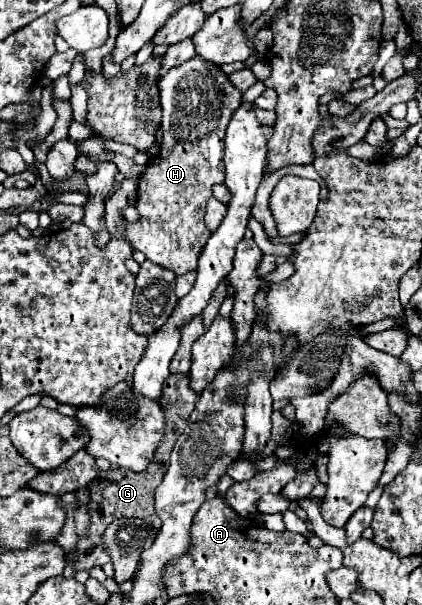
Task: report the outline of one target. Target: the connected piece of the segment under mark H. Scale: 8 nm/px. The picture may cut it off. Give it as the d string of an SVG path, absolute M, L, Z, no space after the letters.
M193 57L181 67L173 67L159 81L159 99L163 109L163 143L157 157L147 163L147 169L139 179L135 203L139 221L125 225L125 239L133 251L145 253L151 263L171 269L179 277L195 269L197 257L211 235L211 231L205 227L205 208L211 199L211 187L215 183L223 183L223 133L231 113L235 113L235 109L241 105L241 91L227 81L227 75L221 73L219 67Z

